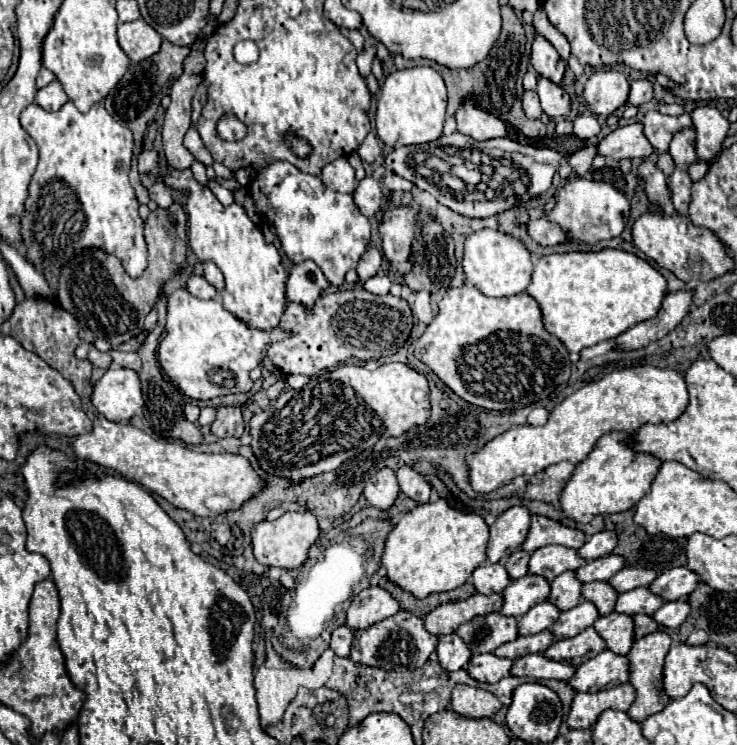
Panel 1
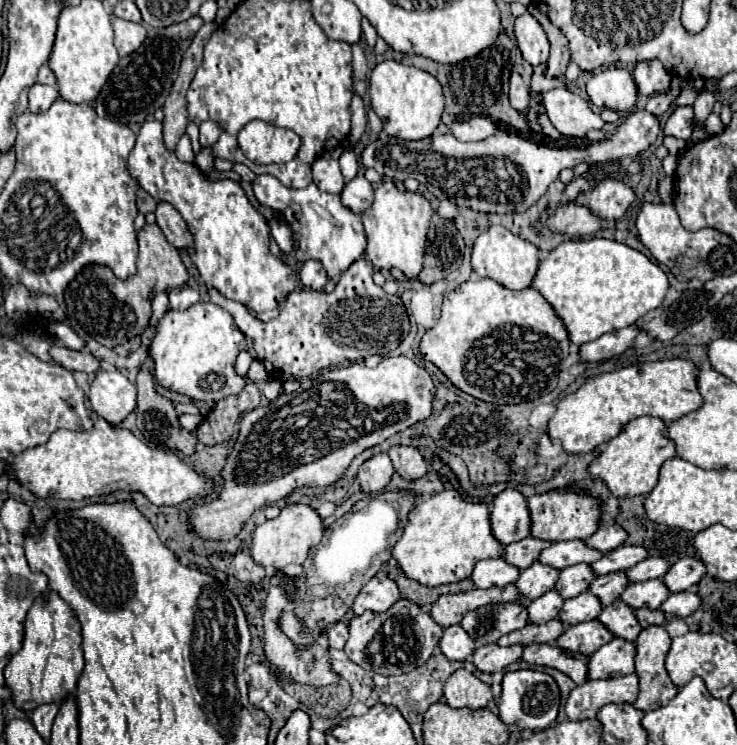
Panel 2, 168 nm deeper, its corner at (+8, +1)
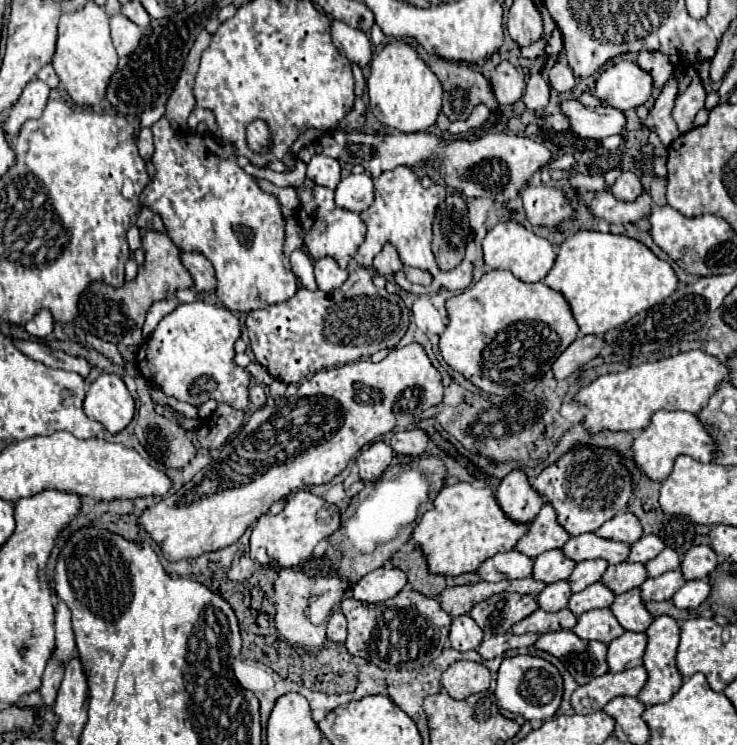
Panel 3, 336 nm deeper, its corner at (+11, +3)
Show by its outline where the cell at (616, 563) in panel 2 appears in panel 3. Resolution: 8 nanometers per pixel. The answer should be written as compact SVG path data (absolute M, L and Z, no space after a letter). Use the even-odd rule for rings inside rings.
M643 535L639 541L635 541L631 545L631 551L629 551L629 557L627 561L629 563L647 563L649 559L657 557L661 551L665 549L663 541L659 537L653 537L653 535Z

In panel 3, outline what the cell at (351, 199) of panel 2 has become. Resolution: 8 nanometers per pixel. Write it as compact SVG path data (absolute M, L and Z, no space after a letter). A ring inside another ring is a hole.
M349 175L347 179L341 179L341 183L335 189L335 203L343 209L361 213L373 203L373 183L371 175Z

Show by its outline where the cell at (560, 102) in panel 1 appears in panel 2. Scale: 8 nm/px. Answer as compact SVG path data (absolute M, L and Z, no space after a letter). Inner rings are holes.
M550 89L542 93L542 105L552 125L566 137L586 137L590 129L602 129L606 123L590 109L590 103L568 89Z

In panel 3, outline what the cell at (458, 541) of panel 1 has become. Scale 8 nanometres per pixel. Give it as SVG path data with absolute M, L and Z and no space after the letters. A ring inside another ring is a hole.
M455 483L451 487L443 487L437 493L433 507L425 511L409 541L415 543L417 549L425 555L429 573L455 577L477 571L485 559L501 551L511 551L519 537L527 533L527 527L529 525L517 525L505 517L489 487Z

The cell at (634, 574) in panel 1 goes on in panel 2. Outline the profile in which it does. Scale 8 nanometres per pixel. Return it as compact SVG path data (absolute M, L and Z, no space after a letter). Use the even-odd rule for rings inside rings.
M650 557L646 561L640 561L638 565L634 565L632 569L626 571L628 579L632 583L636 581L648 581L648 579L658 579L662 577L666 571L668 571L670 563L666 559L660 559L660 557Z

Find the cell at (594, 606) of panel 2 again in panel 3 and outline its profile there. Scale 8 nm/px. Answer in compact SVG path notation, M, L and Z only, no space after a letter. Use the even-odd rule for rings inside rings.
M593 583L589 585L587 589L583 589L581 593L575 593L571 595L569 599L569 609L573 615L583 615L585 611L591 611L591 609L603 609L603 607L609 607L613 603L615 595L609 593L609 589L605 589L605 585L601 583Z

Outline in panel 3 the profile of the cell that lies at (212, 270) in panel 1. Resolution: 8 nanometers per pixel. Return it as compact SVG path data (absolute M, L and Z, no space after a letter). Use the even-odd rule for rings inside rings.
M367 267L353 269L347 281L329 293L309 293L305 301L305 291L305 287L299 287L289 301L251 311L245 319L255 359L283 383L299 383L319 369L339 367L375 351L393 349L407 331L409 313L405 303L401 301L399 307L399 295L377 289Z

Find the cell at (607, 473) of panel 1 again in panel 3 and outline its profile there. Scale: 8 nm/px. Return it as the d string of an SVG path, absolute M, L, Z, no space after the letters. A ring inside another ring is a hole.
M657 411L651 417L649 425L635 435L631 449L633 449L635 467L641 469L647 475L647 479L663 481L671 473L677 455L689 455L695 461L709 463L713 459L711 445L713 445L711 437L705 433L703 425L697 421L695 415L687 411Z

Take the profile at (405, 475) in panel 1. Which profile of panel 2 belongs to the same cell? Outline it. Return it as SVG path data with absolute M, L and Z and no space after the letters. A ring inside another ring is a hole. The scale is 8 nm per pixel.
M394 445L388 451L394 469L404 477L404 479L418 479L422 475L426 475L428 471L428 463L422 457L422 453L416 447L408 447L408 445Z

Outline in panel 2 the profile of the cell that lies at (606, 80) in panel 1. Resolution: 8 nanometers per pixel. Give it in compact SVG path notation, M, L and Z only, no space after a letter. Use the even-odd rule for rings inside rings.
M608 67L592 75L586 83L590 101L600 109L630 111L638 101L636 81L624 67Z

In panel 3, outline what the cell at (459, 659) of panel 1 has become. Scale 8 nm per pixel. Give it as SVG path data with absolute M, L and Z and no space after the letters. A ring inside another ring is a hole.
M461 615L461 617L455 617L451 623L449 641L451 641L451 647L457 651L471 651L481 645L483 633L469 615Z

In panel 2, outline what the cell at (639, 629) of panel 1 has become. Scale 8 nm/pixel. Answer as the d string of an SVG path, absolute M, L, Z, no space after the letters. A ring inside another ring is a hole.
M636 609L636 617L640 621L642 627L650 627L650 625L664 625L668 621L668 617L664 615L664 611L660 609Z

